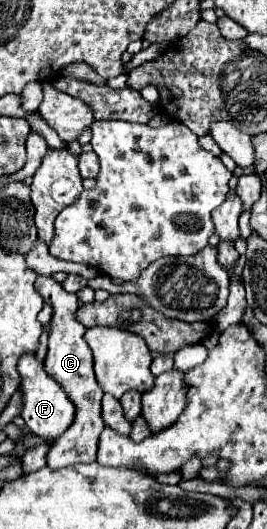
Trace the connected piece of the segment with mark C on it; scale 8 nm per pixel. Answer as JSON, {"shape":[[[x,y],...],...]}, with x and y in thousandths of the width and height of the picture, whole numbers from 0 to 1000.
{"shape":[[[142,524],[135,543],[142,543],[142,554],[165,561],[165,569],[202,580],[202,595],[187,607],[195,626],[187,626],[187,641],[180,641],[187,652],[180,652],[180,671],[165,682],[165,701],[240,735],[240,743],[262,750],[262,758],[285,769],[277,807],[262,807],[262,815],[247,815],[247,822],[232,822],[232,830],[210,830],[187,841],[187,853],[172,860],[180,883],[210,890],[210,887],[240,887],[240,883],[262,883],[285,875],[345,875],[360,868],[375,819],[390,811],[390,800],[375,792],[382,735],[367,732],[360,716],[352,716],[345,664],[315,645],[322,618],[307,618],[307,611],[292,611],[277,603],[277,588],[292,584],[285,554],[240,550],[232,535],[202,531],[195,524]]]}

